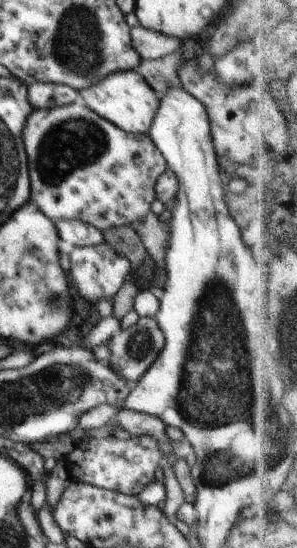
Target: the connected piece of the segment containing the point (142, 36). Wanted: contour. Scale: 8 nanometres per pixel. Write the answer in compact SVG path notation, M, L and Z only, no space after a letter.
M143 26L130 28L131 46L143 59L159 60L173 54L182 46L182 41L175 36L167 36L155 30L148 30Z

